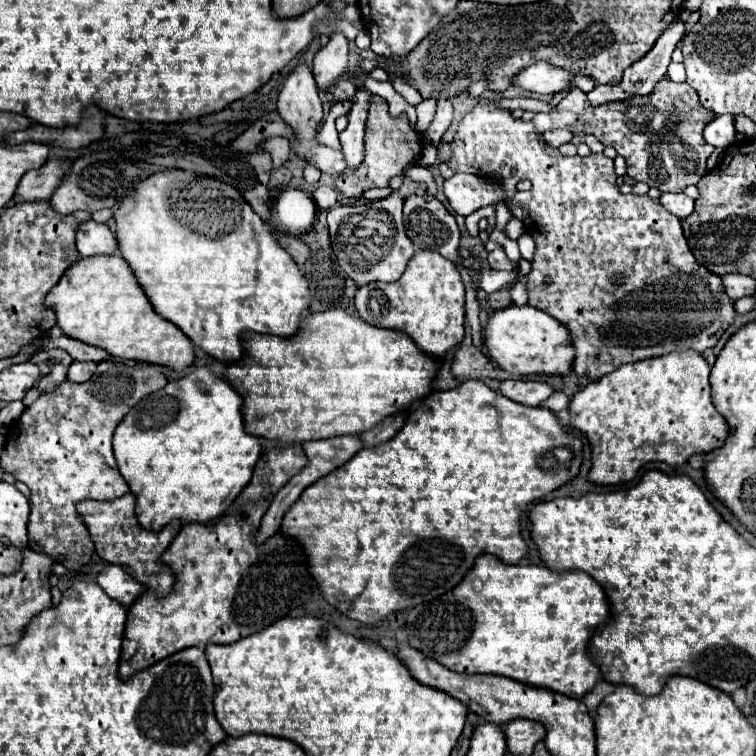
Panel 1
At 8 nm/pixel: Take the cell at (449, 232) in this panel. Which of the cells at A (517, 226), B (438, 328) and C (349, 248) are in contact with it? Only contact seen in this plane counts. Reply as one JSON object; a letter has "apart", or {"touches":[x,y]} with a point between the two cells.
{"A":"apart","B":{"touches":[438,253]},"C":{"touches":[404,226]}}

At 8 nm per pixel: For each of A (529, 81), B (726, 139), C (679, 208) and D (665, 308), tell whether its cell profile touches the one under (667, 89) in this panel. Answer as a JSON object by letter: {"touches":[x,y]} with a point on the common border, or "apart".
{"A":{"touches":[579,89]},"B":{"touches":[703,131]},"C":{"touches":[672,192]},"D":{"touches":[535,128]}}

